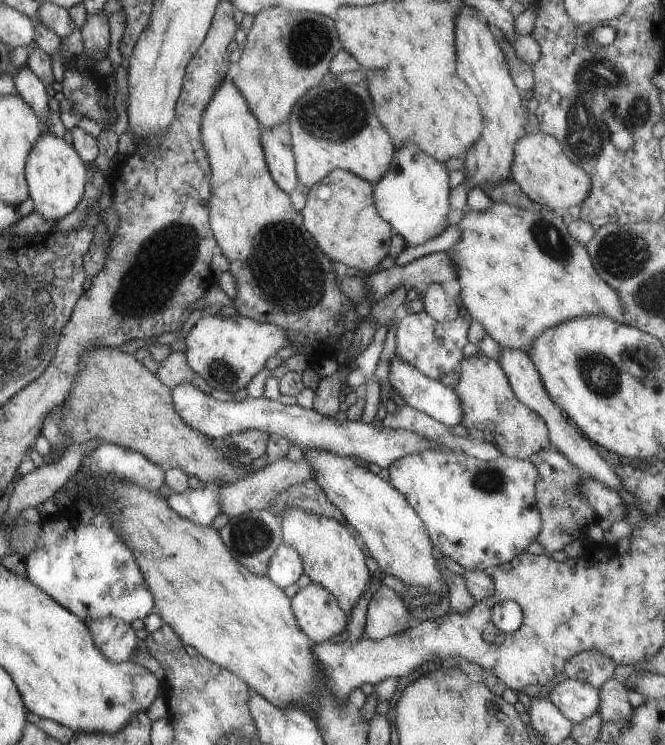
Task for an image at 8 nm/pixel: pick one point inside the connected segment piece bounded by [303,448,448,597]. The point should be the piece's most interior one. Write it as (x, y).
(393, 533)

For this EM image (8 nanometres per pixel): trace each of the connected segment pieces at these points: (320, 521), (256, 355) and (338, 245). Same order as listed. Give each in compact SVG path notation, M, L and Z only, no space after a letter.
M292 506L282 512L282 528L283 544L290 545L300 554L304 574L327 588L337 598L340 608L350 614L364 594L372 573L366 565L365 550L356 545L345 524L335 518L318 516Z
M202 316L183 338L186 360L210 388L236 393L265 367L266 360L290 345L286 332L274 324L259 323L244 316Z
M336 168L309 187L305 206L300 212L306 230L339 268L354 266L358 270L372 270L388 256L394 230L378 214L373 184L366 179Z

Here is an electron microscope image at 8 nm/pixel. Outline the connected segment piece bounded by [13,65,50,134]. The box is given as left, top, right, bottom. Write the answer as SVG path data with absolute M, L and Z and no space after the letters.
M27 65L19 67L13 79L20 96L24 97L37 112L43 134L46 134L48 128L43 127L48 126L46 118L50 114L50 106L48 106L45 84Z

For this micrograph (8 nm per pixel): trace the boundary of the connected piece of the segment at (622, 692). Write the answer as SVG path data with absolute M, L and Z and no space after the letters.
M614 677L607 679L600 690L600 708L598 708L603 722L614 722L614 720L628 720L634 712L630 700L628 700L628 689Z

